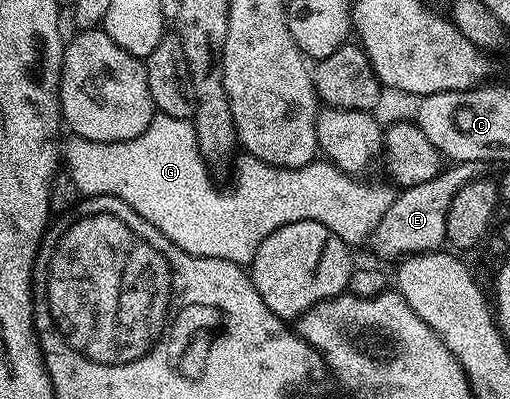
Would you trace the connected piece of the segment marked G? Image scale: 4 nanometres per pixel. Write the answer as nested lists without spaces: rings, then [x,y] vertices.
[[[154,113],[151,124],[139,136],[122,142],[96,142],[86,138],[74,137],[69,147],[64,147],[63,162],[67,165],[67,173],[76,184],[78,191],[85,196],[115,196],[123,200],[143,220],[155,224],[171,244],[183,248],[191,256],[200,258],[218,258],[231,260],[235,265],[245,268],[252,263],[255,252],[259,252],[259,244],[271,236],[283,224],[291,224],[299,220],[315,220],[344,242],[356,244],[372,235],[373,230],[383,220],[385,207],[393,203],[395,190],[389,186],[368,186],[356,177],[344,174],[328,160],[314,160],[298,170],[282,170],[276,166],[268,166],[263,160],[245,154],[237,166],[237,179],[233,182],[233,194],[221,194],[209,175],[210,167],[202,154],[195,128],[188,118],[176,118],[166,114]]]

